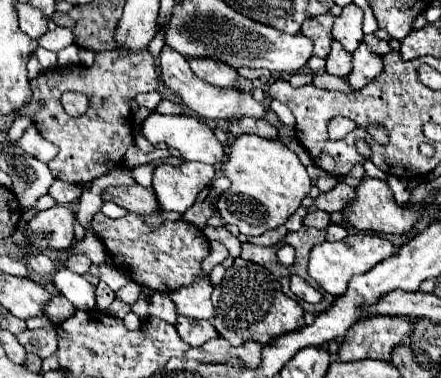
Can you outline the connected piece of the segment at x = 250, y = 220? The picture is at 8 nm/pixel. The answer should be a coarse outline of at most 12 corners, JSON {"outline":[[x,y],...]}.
{"outline":[[236,137],[216,207],[256,237],[312,187],[280,141]]}

